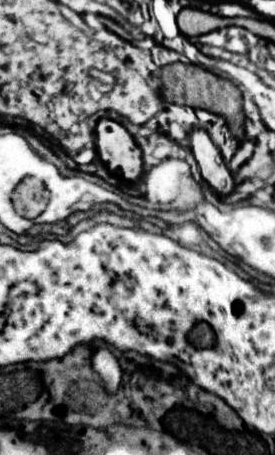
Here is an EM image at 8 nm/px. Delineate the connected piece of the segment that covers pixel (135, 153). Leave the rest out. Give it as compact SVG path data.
M100 119L96 127L96 151L112 175L120 175L130 183L142 177L142 151L120 123Z

